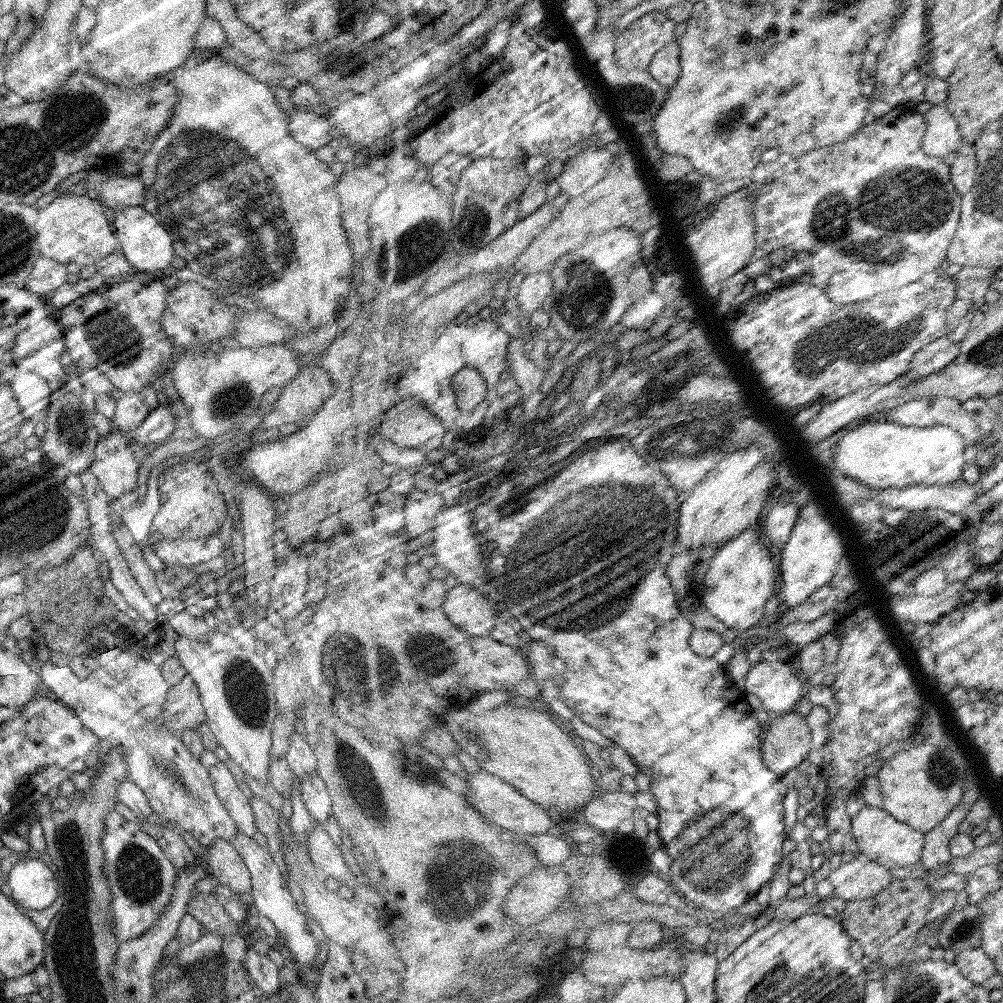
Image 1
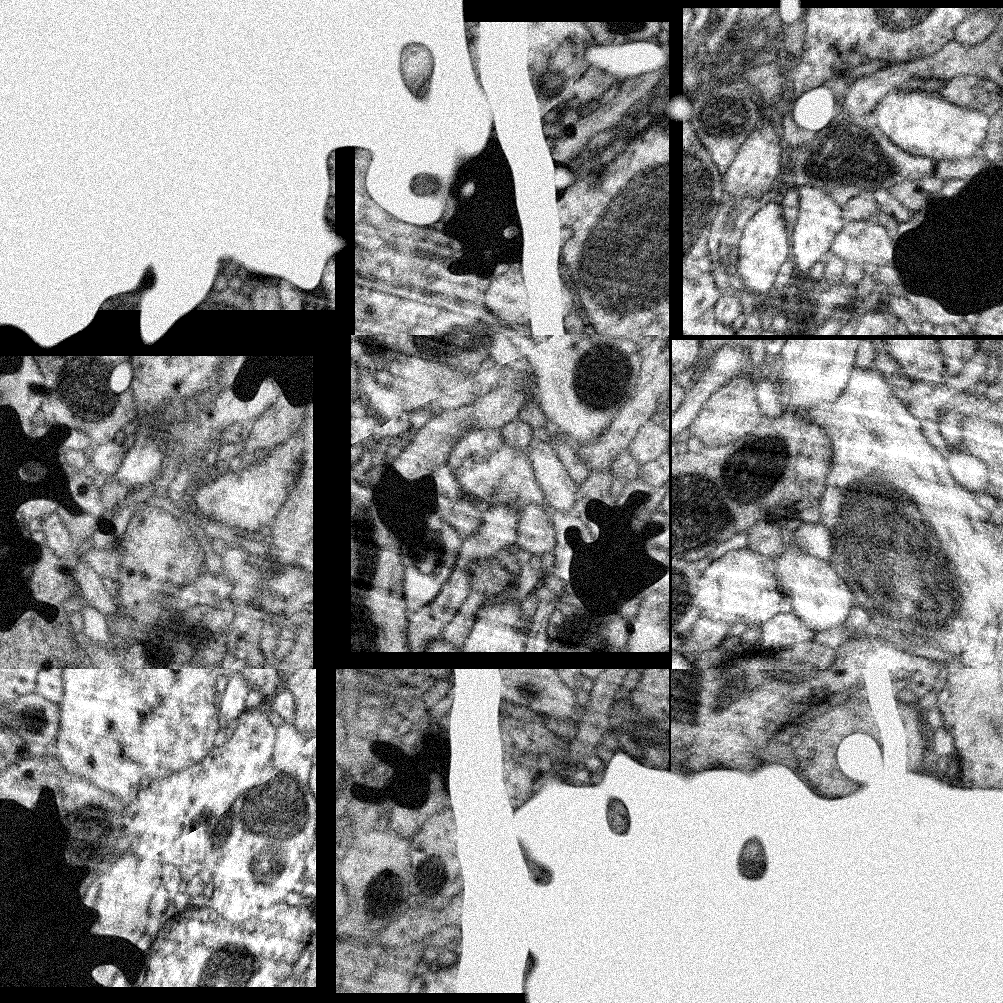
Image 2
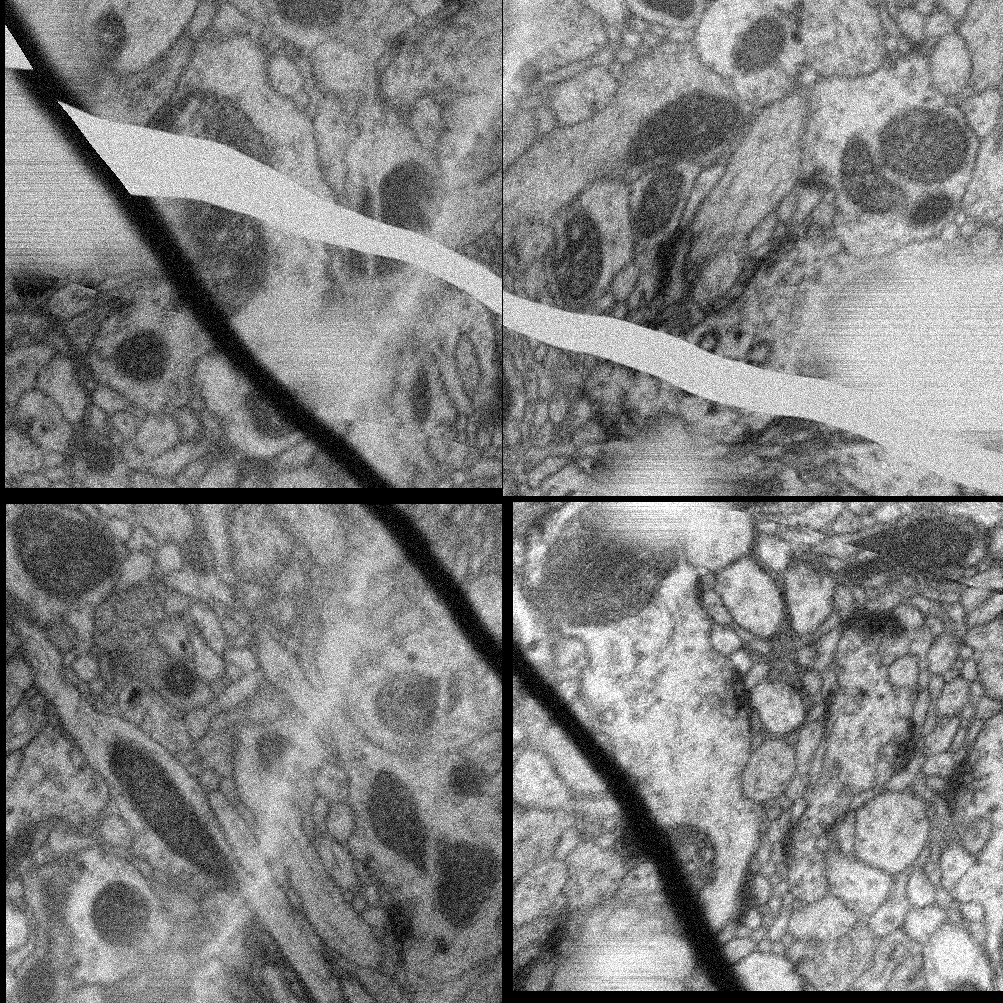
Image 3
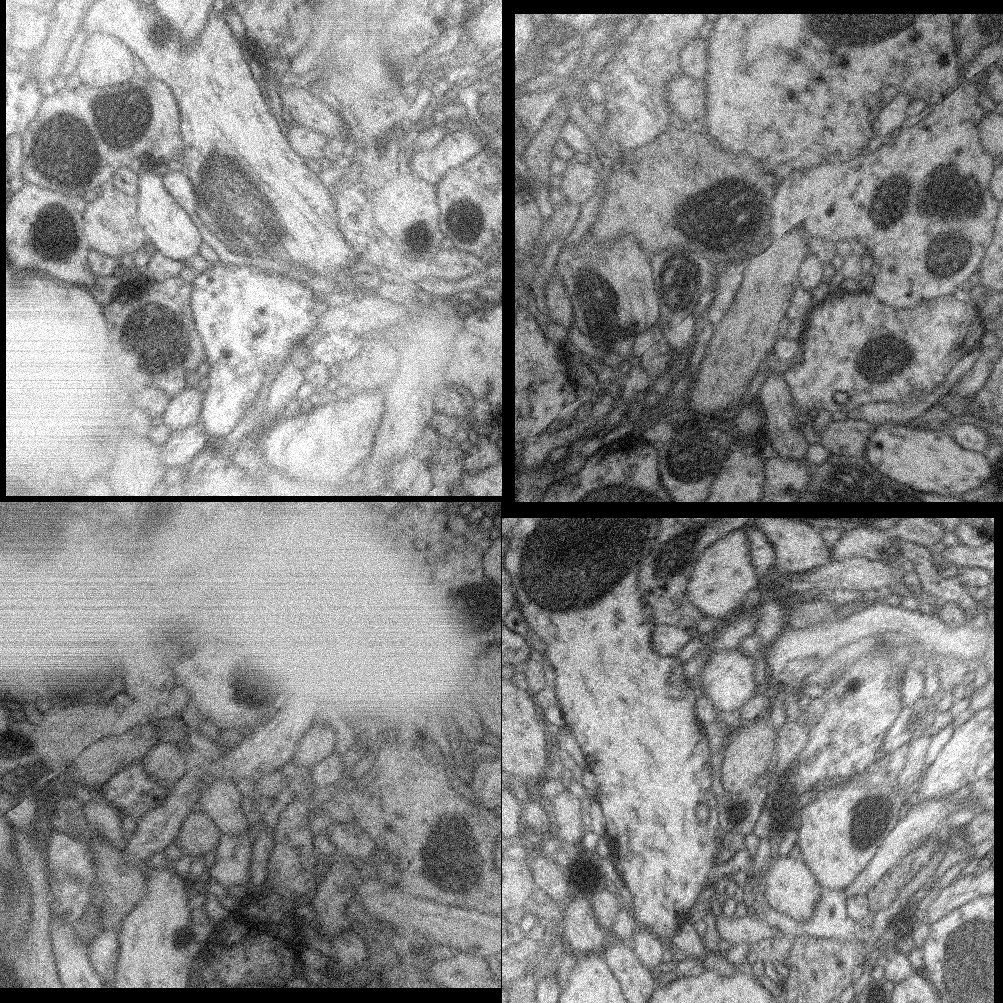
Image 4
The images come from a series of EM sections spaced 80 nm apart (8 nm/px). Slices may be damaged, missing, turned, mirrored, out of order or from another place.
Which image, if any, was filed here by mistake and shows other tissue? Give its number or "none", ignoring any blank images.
none

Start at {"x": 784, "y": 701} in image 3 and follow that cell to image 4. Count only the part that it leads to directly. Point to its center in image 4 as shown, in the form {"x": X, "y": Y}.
{"x": 726, "y": 679}

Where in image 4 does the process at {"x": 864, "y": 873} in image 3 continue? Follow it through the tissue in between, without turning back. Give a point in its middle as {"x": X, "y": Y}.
{"x": 790, "y": 887}

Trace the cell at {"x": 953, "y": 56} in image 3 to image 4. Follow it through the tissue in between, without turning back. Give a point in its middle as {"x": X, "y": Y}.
{"x": 998, "y": 138}

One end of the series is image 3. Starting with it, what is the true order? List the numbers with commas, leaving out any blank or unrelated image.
3, 1, 2, 4

